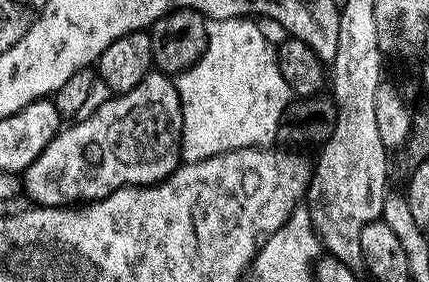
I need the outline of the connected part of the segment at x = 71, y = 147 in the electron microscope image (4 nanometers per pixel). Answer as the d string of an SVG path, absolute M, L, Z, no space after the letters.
M151 71L136 87L132 87L132 91L111 96L98 107L97 111L88 115L88 119L75 120L67 125L70 125L67 129L66 126L59 128L58 133L48 143L48 147L44 147L42 154L24 170L24 193L27 198L30 196L34 200L31 202L35 206L70 207L75 203L98 201L102 197L107 197L112 191L123 189L125 185L155 185L157 181L163 181L169 173L173 173L182 161L182 104L177 84L165 73Z

